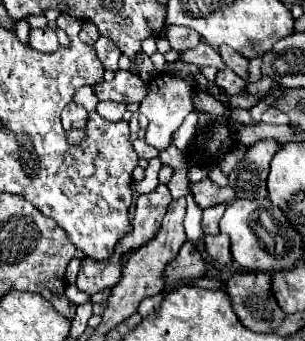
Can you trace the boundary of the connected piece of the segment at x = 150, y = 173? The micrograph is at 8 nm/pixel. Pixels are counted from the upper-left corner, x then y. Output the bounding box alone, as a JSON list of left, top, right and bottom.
[134,158,162,194]

